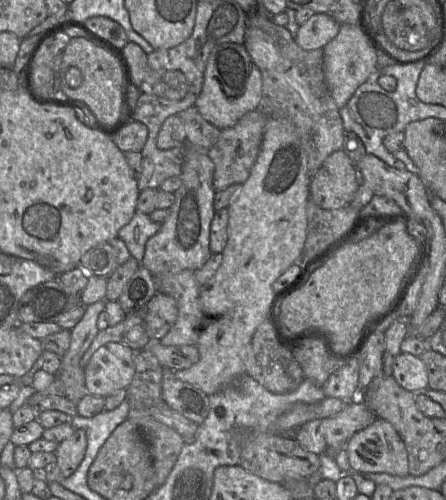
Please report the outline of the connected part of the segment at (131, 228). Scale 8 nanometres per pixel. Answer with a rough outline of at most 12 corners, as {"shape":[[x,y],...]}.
{"shape":[[136,211],[118,231],[139,263],[145,245],[161,228],[148,214]]}

